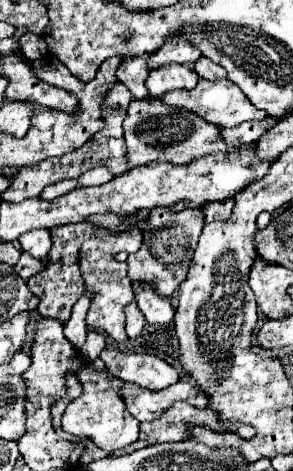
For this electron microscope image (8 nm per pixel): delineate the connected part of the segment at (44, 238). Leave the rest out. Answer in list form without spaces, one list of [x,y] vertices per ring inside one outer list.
[[[33,229],[31,233],[23,233],[19,237],[21,249],[31,253],[35,259],[45,259],[51,249],[51,235],[47,229]]]

